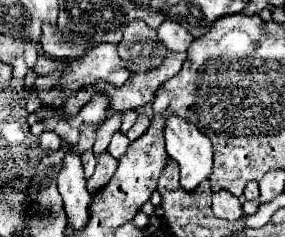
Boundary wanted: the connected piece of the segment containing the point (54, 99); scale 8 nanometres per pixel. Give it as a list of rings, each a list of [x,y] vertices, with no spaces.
[[[99,44],[99,46],[93,46],[89,48],[89,52],[85,52],[83,58],[79,60],[69,60],[67,62],[67,70],[63,72],[63,76],[45,76],[45,78],[37,78],[35,80],[35,88],[41,96],[41,102],[43,102],[43,108],[55,108],[59,110],[61,104],[63,104],[63,94],[53,94],[53,90],[65,90],[67,94],[69,92],[77,92],[79,88],[87,86],[87,84],[93,84],[97,80],[107,80],[107,82],[113,82],[115,86],[121,86],[129,80],[131,72],[123,66],[123,60],[117,52],[117,44]]]

